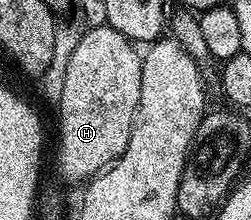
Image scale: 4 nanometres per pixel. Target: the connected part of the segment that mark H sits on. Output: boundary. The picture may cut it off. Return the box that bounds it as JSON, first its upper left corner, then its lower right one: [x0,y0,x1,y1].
[57,24,143,184]

